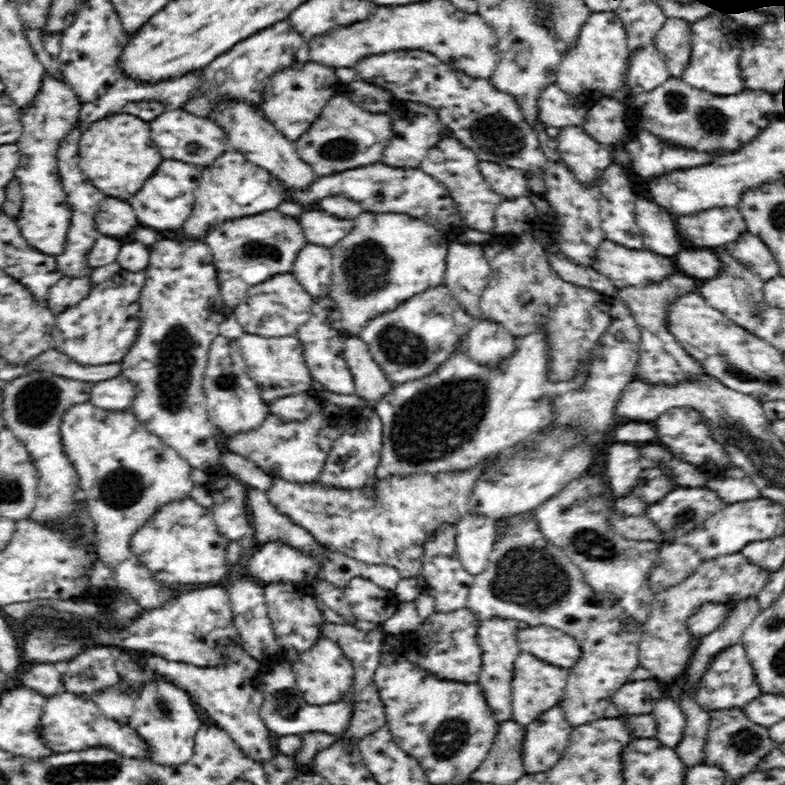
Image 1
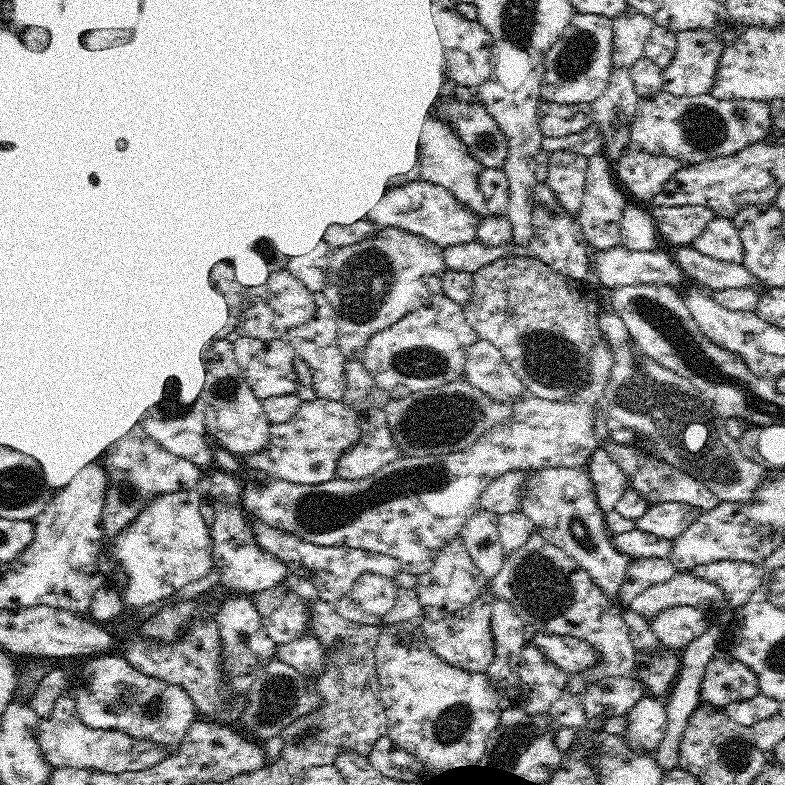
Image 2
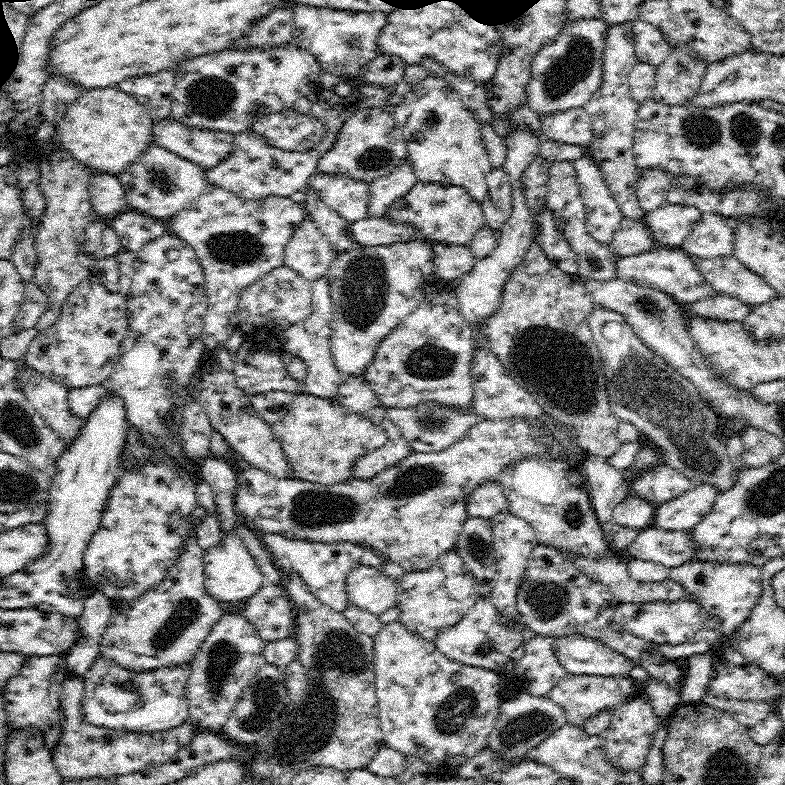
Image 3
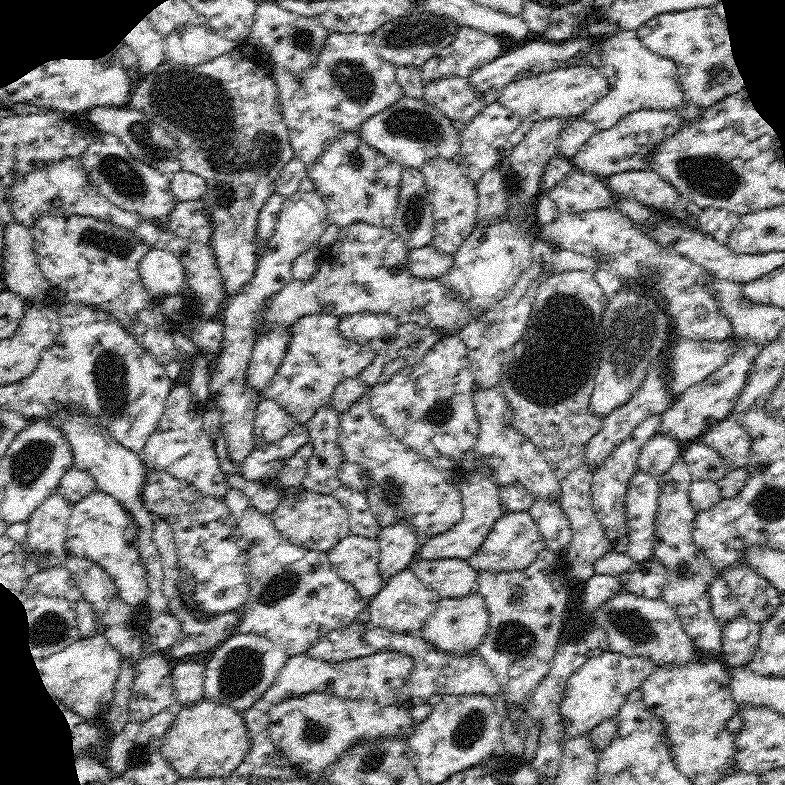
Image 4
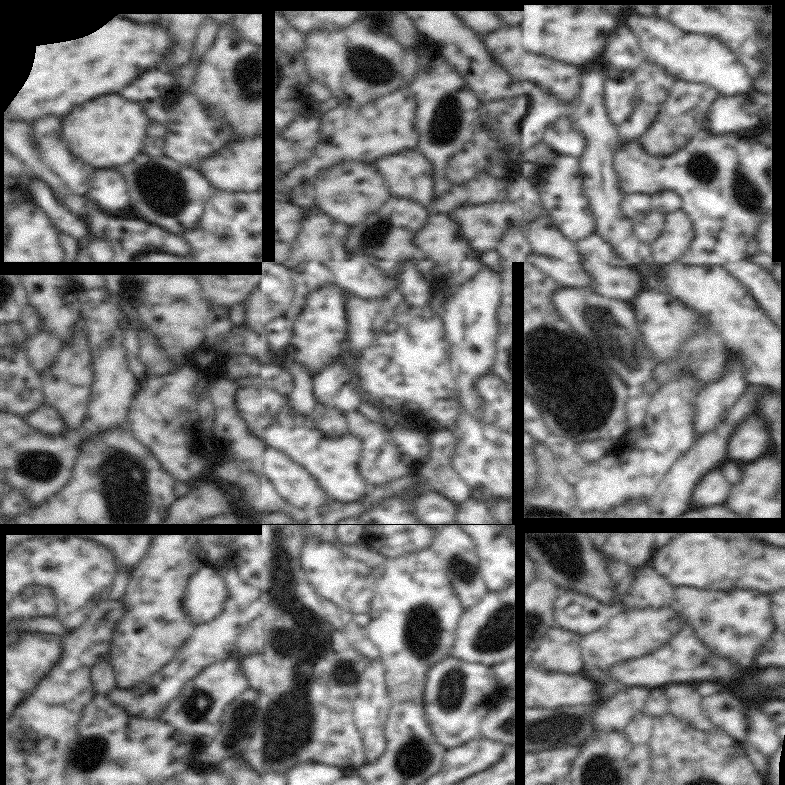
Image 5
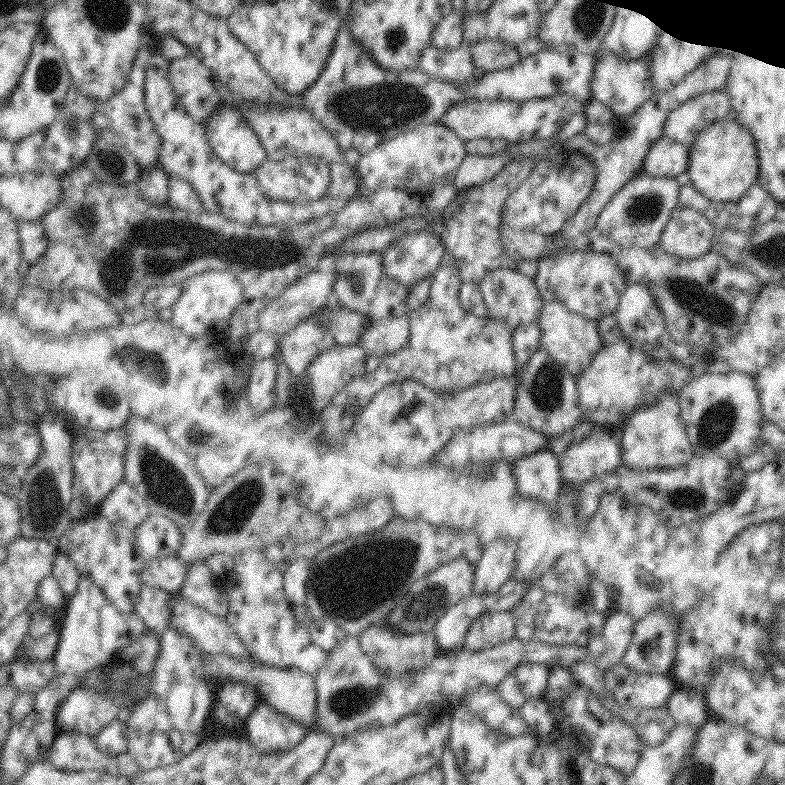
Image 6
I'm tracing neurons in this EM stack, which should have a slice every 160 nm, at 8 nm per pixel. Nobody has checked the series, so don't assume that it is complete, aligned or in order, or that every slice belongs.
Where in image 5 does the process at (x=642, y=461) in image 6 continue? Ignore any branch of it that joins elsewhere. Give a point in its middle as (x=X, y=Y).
(x=368, y=134)

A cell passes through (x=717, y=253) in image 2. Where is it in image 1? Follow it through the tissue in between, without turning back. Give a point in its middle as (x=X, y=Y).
(x=750, y=251)

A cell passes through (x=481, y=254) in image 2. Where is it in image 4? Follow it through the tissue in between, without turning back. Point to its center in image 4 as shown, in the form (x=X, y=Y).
(x=482, y=507)

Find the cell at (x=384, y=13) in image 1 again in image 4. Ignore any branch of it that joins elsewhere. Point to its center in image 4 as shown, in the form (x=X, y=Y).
(x=597, y=692)

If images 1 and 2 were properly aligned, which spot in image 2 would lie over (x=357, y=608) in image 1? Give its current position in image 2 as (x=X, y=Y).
(x=363, y=603)

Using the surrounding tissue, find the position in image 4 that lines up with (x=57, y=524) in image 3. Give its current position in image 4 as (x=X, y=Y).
(x=31, y=377)

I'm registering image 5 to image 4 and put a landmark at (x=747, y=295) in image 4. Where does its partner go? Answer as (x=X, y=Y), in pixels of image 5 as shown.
(x=757, y=363)

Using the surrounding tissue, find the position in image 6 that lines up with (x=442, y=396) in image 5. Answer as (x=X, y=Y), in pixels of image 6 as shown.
(x=367, y=453)

